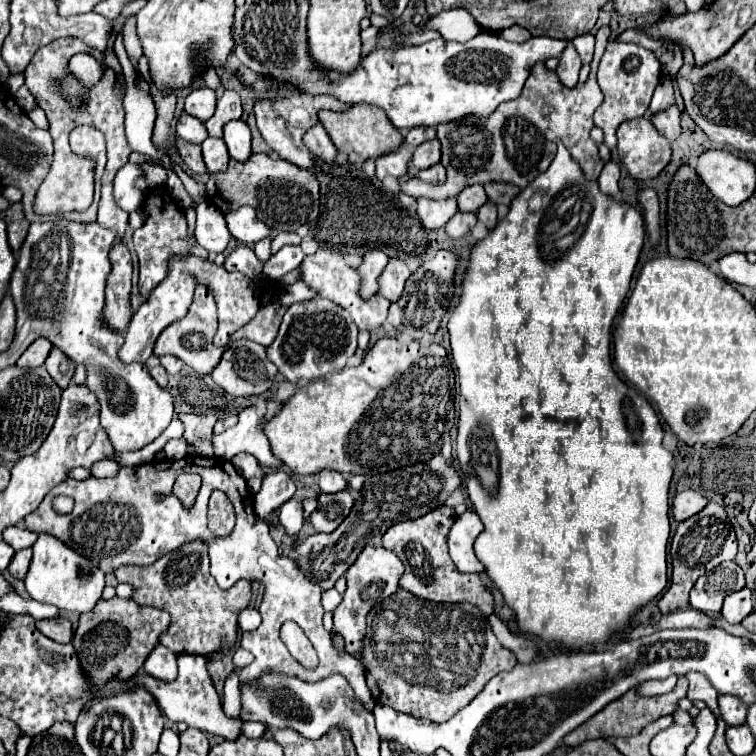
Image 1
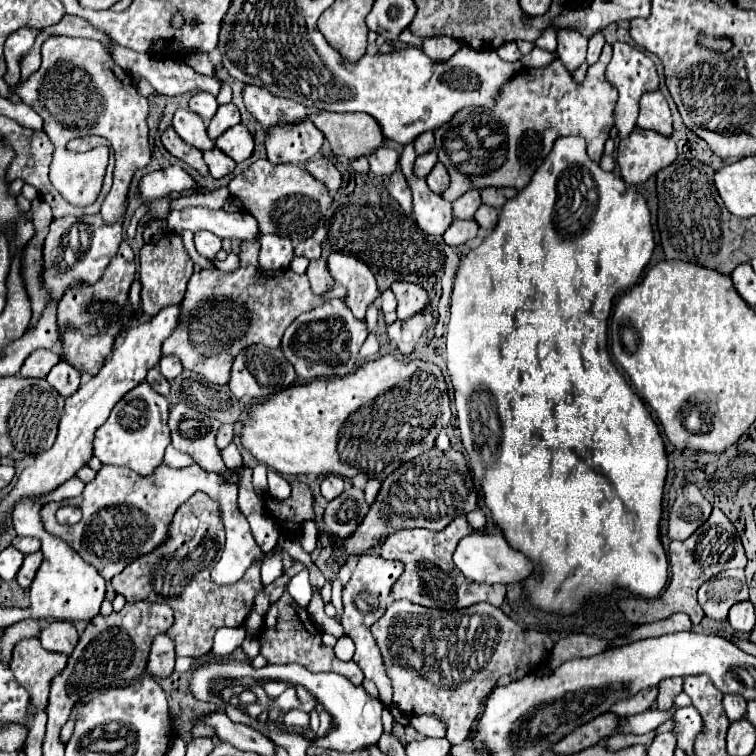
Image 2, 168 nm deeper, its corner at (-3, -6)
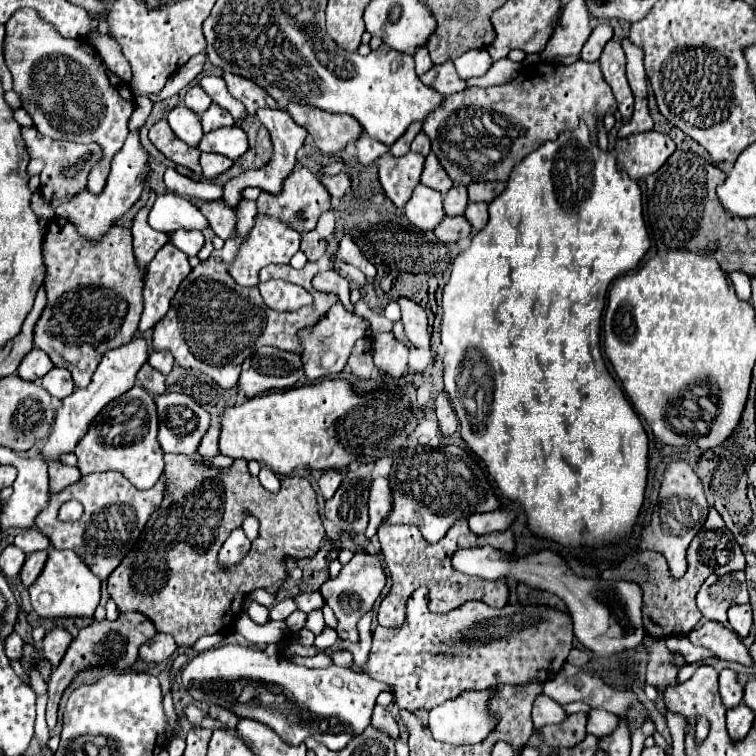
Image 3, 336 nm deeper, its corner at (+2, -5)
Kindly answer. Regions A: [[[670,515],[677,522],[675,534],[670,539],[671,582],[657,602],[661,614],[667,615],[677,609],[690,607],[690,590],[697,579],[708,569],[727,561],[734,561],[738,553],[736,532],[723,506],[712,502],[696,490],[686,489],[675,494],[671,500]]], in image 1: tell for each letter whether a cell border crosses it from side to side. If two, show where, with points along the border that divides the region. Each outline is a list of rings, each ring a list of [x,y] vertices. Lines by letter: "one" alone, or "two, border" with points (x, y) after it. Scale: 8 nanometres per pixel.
A: two, border (709, 500), (698, 512), (679, 523)

